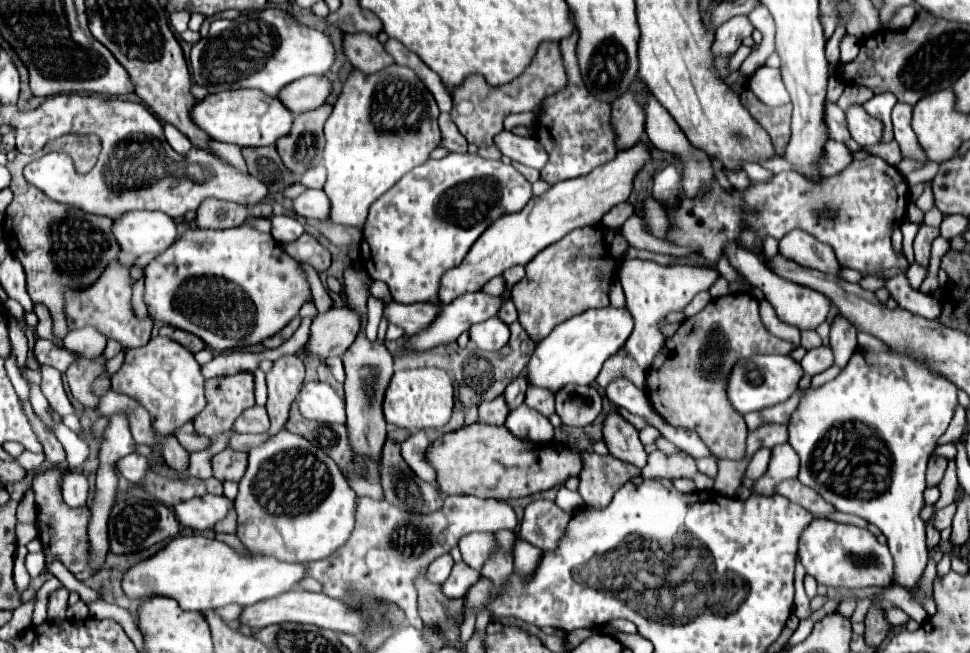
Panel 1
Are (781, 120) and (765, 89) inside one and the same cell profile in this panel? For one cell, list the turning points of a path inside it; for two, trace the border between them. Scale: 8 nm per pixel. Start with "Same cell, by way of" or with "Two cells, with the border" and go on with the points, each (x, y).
Two cells, with the border (747, 84), (756, 94), (756, 97), (770, 108), (790, 103)

